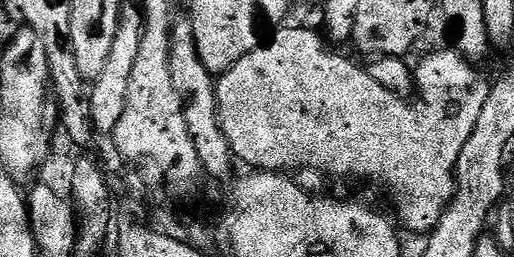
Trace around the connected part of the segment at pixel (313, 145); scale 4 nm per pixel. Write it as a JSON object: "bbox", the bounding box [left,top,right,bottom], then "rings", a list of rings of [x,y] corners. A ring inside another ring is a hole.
{"bbox":[216,25,492,233],"rings":[[[283,25],[277,30],[273,32],[263,42],[262,46],[255,49],[252,53],[248,53],[244,57],[240,57],[240,61],[236,61],[236,65],[232,65],[232,69],[228,69],[225,73],[223,73],[220,78],[217,80],[216,86],[218,89],[218,110],[220,112],[220,118],[222,121],[222,131],[228,137],[228,145],[230,146],[231,151],[234,153],[235,160],[247,163],[247,168],[250,169],[261,169],[263,171],[276,171],[279,173],[295,173],[294,171],[315,171],[318,175],[331,175],[334,179],[367,179],[370,183],[383,183],[384,186],[387,187],[388,190],[394,194],[394,203],[398,206],[398,215],[402,218],[401,226],[405,228],[407,227],[410,231],[423,231],[423,233],[429,233],[434,230],[435,227],[438,226],[439,221],[442,219],[442,213],[449,207],[450,202],[455,197],[456,194],[456,168],[458,162],[460,161],[460,153],[464,149],[464,145],[468,145],[468,137],[472,137],[472,133],[476,129],[476,123],[480,121],[480,113],[484,113],[484,105],[488,105],[488,97],[490,96],[490,89],[492,86],[491,80],[486,80],[484,76],[481,75],[479,68],[475,66],[473,63],[469,63],[467,59],[458,51],[453,49],[447,49],[447,51],[434,51],[431,53],[427,59],[422,59],[418,63],[416,63],[416,96],[418,95],[418,100],[415,103],[409,103],[411,100],[409,98],[397,95],[396,93],[392,93],[388,89],[384,89],[384,85],[380,85],[380,81],[376,81],[376,77],[372,77],[369,73],[369,70],[365,66],[357,67],[356,64],[353,63],[350,59],[345,59],[342,55],[337,55],[336,52],[330,51],[334,50],[331,47],[331,44],[327,42],[325,38],[321,34],[317,35],[316,32],[313,31],[310,27],[290,27],[291,25]]]}

